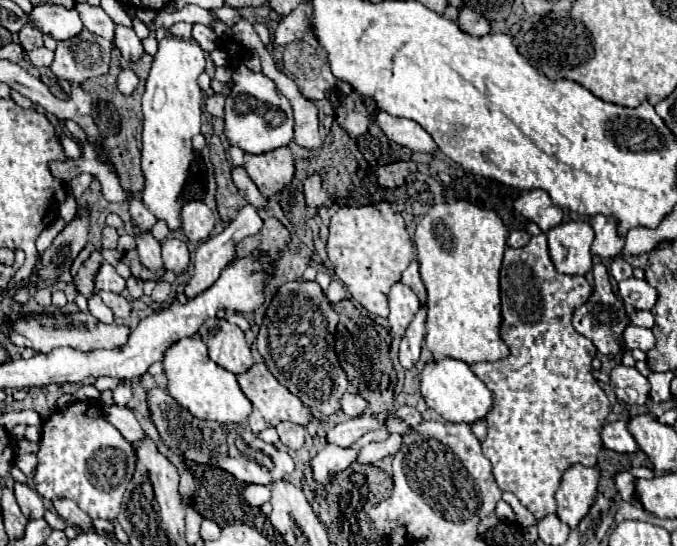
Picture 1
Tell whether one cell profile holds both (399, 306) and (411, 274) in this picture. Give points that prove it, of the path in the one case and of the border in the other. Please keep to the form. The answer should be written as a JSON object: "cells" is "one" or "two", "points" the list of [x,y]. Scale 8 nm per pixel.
{"cells":"two","points":[[400,282],[410,287],[410,289],[412,289],[412,291],[416,293],[416,295],[419,297],[421,305]]}

